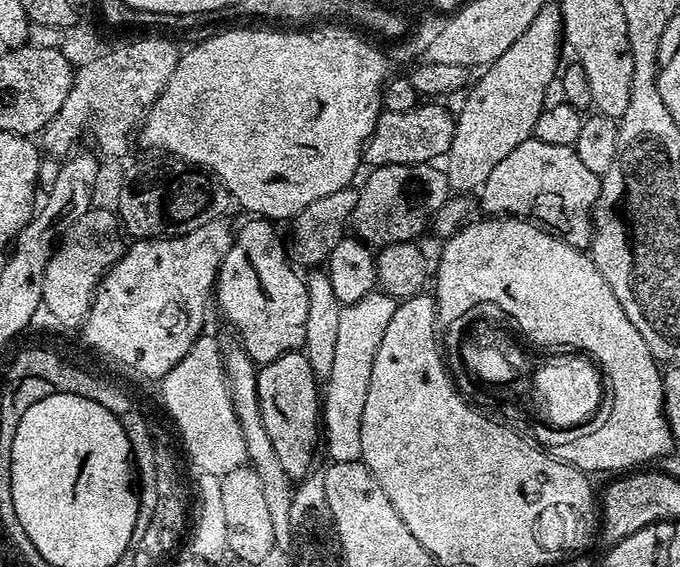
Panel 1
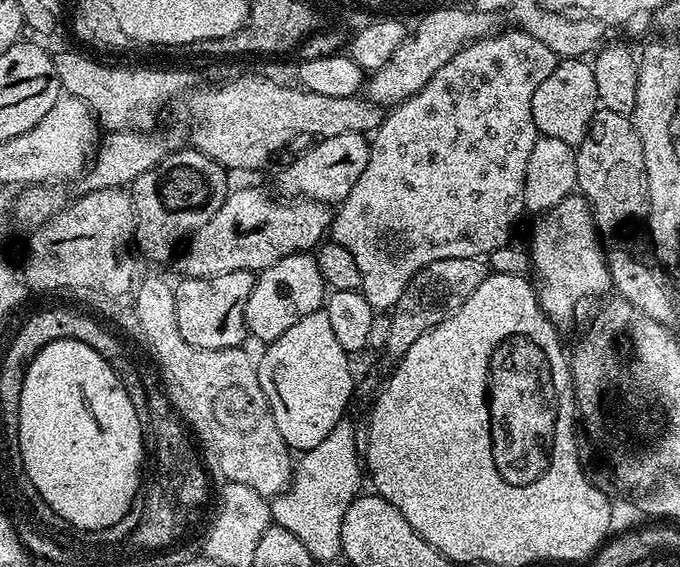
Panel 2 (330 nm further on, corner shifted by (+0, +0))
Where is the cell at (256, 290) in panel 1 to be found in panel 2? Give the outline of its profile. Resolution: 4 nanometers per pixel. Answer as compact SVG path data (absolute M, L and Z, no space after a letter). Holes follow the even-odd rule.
M227 272L210 278L181 279L181 284L175 285L174 314L178 318L178 331L190 346L198 346L206 350L222 350L223 348L238 348L245 342L244 336L249 335L246 326L246 302L250 298L250 290L254 286L256 276L251 272Z

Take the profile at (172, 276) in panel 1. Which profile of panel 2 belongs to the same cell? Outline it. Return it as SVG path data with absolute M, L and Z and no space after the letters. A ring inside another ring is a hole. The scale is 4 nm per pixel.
M347 132L346 134L338 134L334 138L316 140L313 145L313 148L306 149L297 160L290 161L277 174L277 190L275 189L275 191L284 198L317 200L319 204L338 206L346 198L346 194L350 194L350 190L354 190L354 182L358 182L358 178L362 178L362 170L366 170L366 166L368 165L368 150L370 147L369 137L363 132Z

